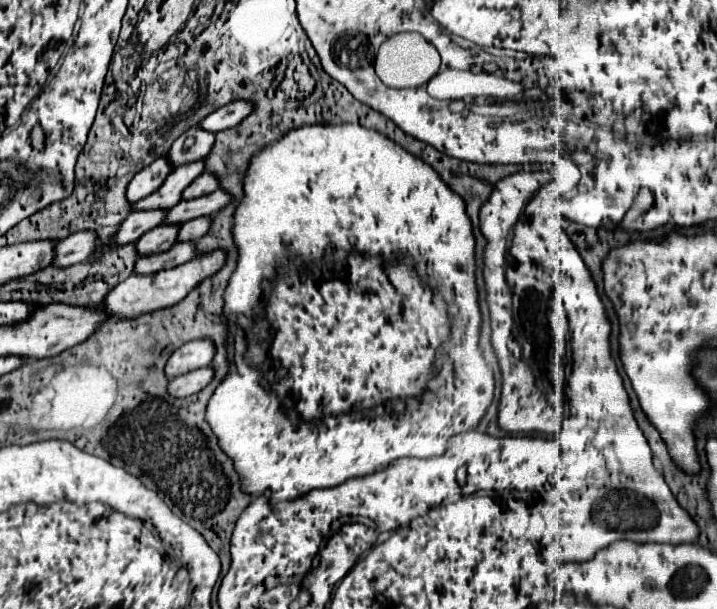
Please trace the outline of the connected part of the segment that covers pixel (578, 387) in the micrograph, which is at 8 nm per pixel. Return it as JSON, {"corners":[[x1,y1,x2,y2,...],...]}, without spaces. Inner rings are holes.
{"corners":[[586,268,586,286,572,290,564,296,568,324,570,324,570,350,572,350,572,374,566,382,566,398,574,404,574,410,580,414,588,414,590,418,590,436,592,434,606,434,606,446,594,448,590,446,588,460,584,462,584,454,580,450,578,460,582,456,582,476,554,476,554,484,546,486,542,492,542,516,536,518,538,530,538,552,556,558,558,562,586,562,594,558,594,554,616,540,632,540,632,542,662,542,662,544,682,544,682,542,698,542,700,530,692,516,680,508,676,498,672,496,670,488,666,486,662,474,652,464,650,446,640,432,632,408,628,402,628,394,622,386,622,378,618,376,616,364,610,356,610,322,606,318,602,300,596,292,594,280],[630,492,640,494,640,500,634,500]]}

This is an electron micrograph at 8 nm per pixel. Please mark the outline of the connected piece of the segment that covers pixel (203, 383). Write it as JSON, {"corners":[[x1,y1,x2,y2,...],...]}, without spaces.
{"corners":[[204,366,204,368,198,368,198,370,192,370,188,374,172,378,168,390,176,398,192,396,192,394,200,392,202,388,206,388,212,382,212,378,214,378,214,366]]}

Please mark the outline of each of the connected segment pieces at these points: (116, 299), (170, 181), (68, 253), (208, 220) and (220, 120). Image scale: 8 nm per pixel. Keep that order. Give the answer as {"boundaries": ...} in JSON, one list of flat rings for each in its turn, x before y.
{"boundaries":[[[216,248,214,252,204,252,204,254,198,254,194,256,192,260,176,266,176,268,170,268,170,270,162,270,162,272,156,272,156,274,150,274,150,276,130,276,128,280,124,280,122,284,118,284,104,300,106,304,106,310,110,312,110,316,114,318,138,318,140,314,146,314,146,312,152,312,152,310,158,310,158,308,166,308,166,306,172,306,172,304,178,304,182,298,186,298,202,280,206,280,208,276,214,276,224,264,226,264,226,252,222,248]],[[204,158,202,160,194,160,194,164,182,164,178,166,174,172,170,172,170,176,166,178,166,182,162,184,162,188,158,188,152,196,146,196,144,200,138,200,138,204,132,206,132,210,142,210,142,208,172,208,174,204,178,204,178,200,182,198,184,188,204,172]],[[84,230,84,232,74,232,68,238,60,240,56,246,56,266,70,266,88,260,96,248,98,248,98,234,94,230]],[[214,214,198,216,194,220,184,222,182,232,178,234,178,240,198,240,198,238,202,238,204,234,208,234,208,230,212,226,212,220,214,220]],[[234,100,232,104,226,104,208,114,200,126,210,132,220,132,230,126,238,126,246,116,250,116,250,112,254,112,254,104,250,100]]]}

